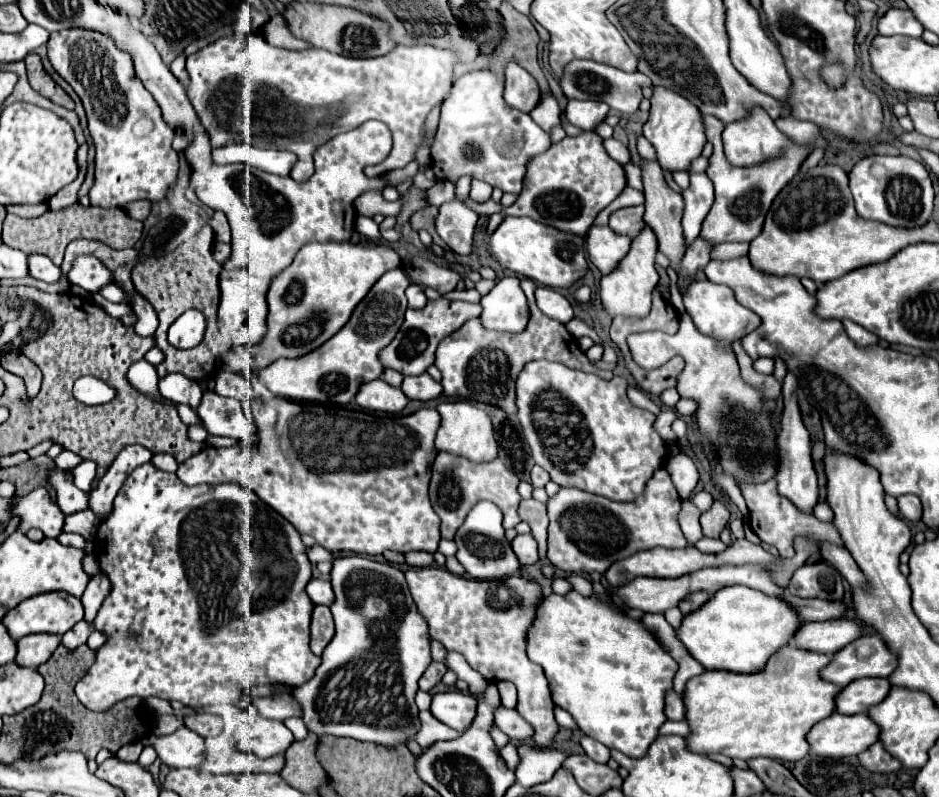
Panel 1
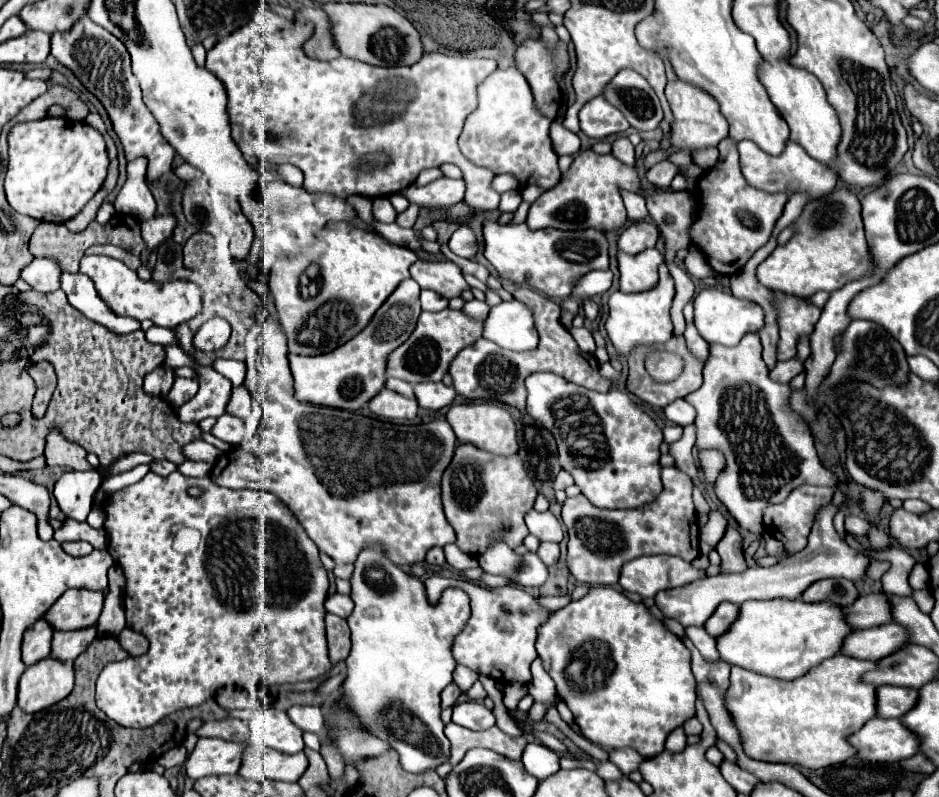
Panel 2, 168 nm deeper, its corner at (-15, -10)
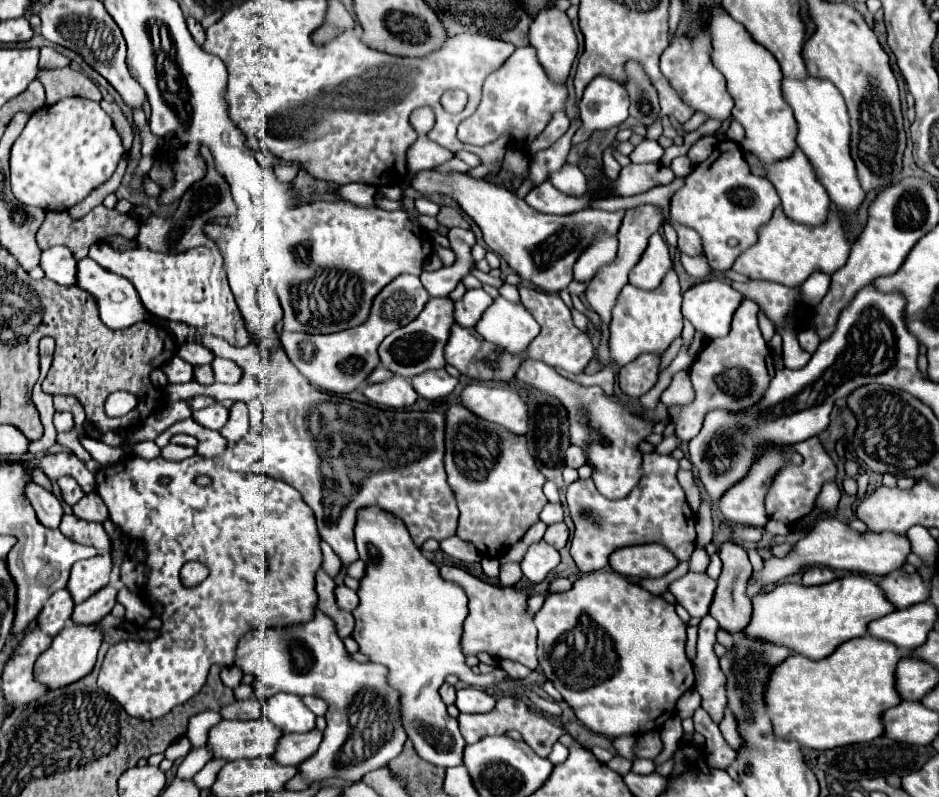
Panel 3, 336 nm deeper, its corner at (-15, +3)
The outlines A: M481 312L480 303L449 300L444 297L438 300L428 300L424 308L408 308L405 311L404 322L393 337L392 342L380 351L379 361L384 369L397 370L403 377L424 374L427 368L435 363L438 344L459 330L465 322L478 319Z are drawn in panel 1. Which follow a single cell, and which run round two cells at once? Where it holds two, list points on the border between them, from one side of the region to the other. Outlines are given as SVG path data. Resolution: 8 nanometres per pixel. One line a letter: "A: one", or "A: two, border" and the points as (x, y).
A: one

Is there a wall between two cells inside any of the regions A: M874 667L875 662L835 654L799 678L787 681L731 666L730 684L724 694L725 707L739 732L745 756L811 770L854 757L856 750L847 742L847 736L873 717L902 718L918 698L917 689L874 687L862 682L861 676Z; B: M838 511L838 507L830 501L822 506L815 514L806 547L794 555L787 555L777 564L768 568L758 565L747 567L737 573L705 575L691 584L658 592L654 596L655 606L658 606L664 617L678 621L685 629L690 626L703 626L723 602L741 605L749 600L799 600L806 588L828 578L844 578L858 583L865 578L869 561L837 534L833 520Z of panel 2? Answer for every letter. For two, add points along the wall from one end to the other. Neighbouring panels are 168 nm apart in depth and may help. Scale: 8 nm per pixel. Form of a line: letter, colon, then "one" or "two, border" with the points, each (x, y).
A: two, border (876, 687), (874, 692), (875, 716)
B: one

